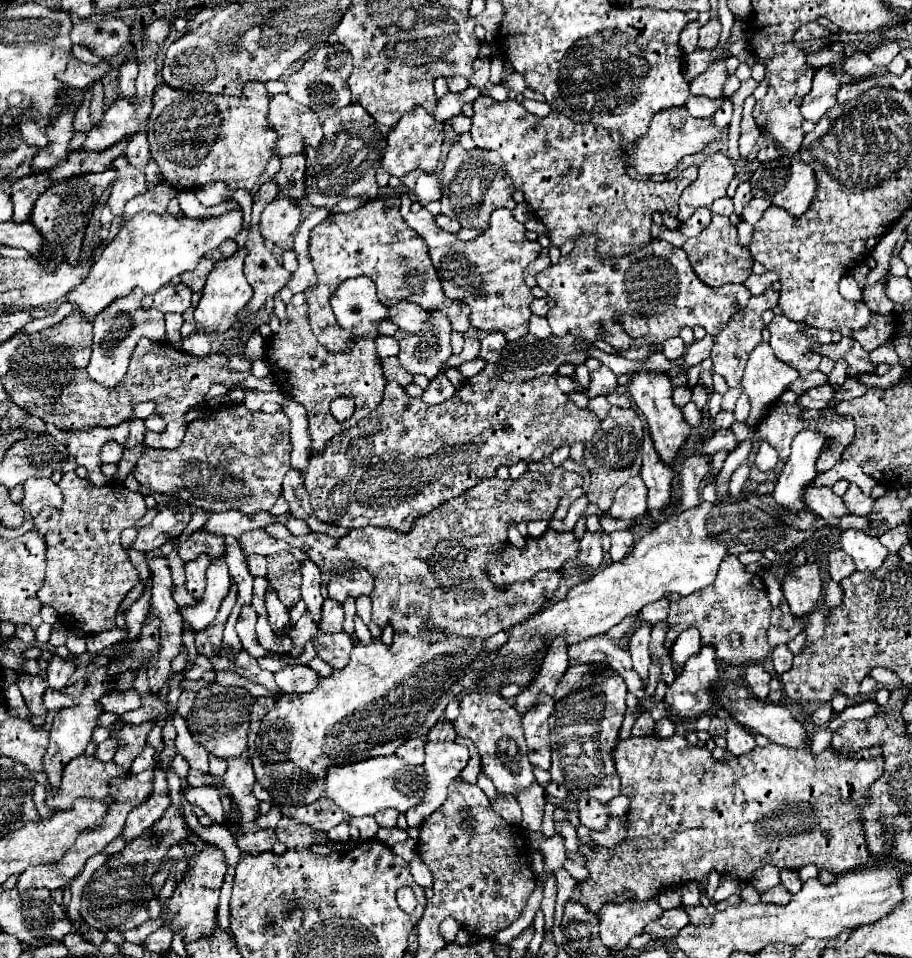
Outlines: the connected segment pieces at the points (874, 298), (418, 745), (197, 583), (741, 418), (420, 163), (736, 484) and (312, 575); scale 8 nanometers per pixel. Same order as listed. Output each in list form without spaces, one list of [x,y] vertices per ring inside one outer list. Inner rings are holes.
[[[890,275],[882,277],[880,281],[872,283],[872,285],[866,285],[864,291],[862,291],[862,297],[864,297],[864,303],[868,305],[870,311],[874,313],[890,313],[894,309],[894,303],[888,299],[886,295],[886,281],[890,279]]]
[[[424,739],[406,741],[396,749],[396,755],[410,763],[422,763],[424,761]]]
[[[200,555],[194,561],[186,563],[186,589],[192,593],[196,601],[202,599],[206,587],[206,567],[210,565],[210,557]]]
[[[740,395],[738,403],[736,403],[736,407],[734,407],[734,417],[736,417],[736,421],[738,421],[738,423],[746,423],[748,413],[750,413],[750,405],[748,405],[748,401],[746,401],[746,395]]]
[[[422,107],[414,109],[414,113],[404,115],[388,133],[388,145],[386,145],[386,155],[382,159],[382,167],[388,169],[390,175],[396,175],[396,177],[402,177],[414,169],[424,169],[424,171],[432,173],[436,169],[440,153],[442,153],[442,143],[444,143],[442,129],[444,129],[444,125]]]
[[[742,461],[742,465],[734,471],[732,475],[732,481],[730,481],[730,495],[736,497],[736,499],[742,499],[742,487],[746,485],[748,481],[748,473],[750,473],[750,467],[748,467],[748,461]]]
[[[310,561],[302,563],[302,601],[306,603],[306,611],[310,613],[316,627],[320,623],[320,613],[322,613],[322,603],[324,603],[324,597],[320,593],[320,585],[322,585],[320,575],[322,573],[314,563]]]

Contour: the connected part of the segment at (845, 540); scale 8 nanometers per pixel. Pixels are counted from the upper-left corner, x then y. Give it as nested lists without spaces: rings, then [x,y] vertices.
[[[848,529],[840,535],[840,547],[852,557],[856,569],[862,573],[874,573],[888,555],[888,549],[878,541],[878,537],[856,529]]]

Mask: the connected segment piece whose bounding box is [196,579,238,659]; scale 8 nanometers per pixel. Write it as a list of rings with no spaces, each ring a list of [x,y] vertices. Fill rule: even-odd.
[[[232,579],[230,583],[230,591],[226,595],[226,599],[222,601],[220,605],[220,611],[216,615],[216,621],[212,621],[206,629],[202,629],[198,635],[196,635],[196,651],[204,657],[214,657],[218,655],[218,649],[222,645],[222,631],[224,631],[224,625],[226,625],[226,619],[236,603],[236,595],[238,595],[238,589],[236,589],[236,581]]]

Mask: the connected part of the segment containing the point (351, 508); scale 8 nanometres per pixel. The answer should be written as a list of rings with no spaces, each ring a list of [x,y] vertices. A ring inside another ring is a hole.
[[[486,363],[478,375],[464,381],[462,389],[458,389],[450,401],[434,407],[421,398],[413,399],[402,389],[396,381],[390,381],[384,389],[382,405],[378,405],[370,417],[332,437],[326,453],[308,463],[304,487],[318,521],[346,529],[374,525],[408,533],[418,517],[476,487],[482,479],[494,477],[498,467],[510,467],[518,461],[540,461],[562,445],[588,441],[600,425],[588,409],[578,409],[572,399],[558,389],[552,375],[524,383],[506,383],[498,377],[494,363]]]

